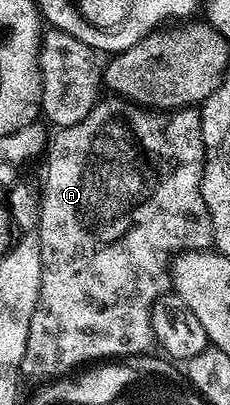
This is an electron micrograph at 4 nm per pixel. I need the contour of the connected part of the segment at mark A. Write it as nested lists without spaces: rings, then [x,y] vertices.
[[[108,99],[112,101],[97,100],[93,109],[81,122],[74,123],[73,126],[57,128],[51,134],[50,140],[46,145],[46,154],[48,153],[48,166],[44,169],[44,194],[38,197],[38,236],[40,238],[40,258],[44,266],[42,267],[42,283],[40,284],[40,294],[38,295],[38,307],[34,311],[34,319],[30,319],[30,335],[26,339],[26,355],[22,359],[21,374],[25,378],[33,377],[36,383],[51,382],[57,378],[67,378],[73,372],[75,365],[77,367],[87,366],[89,363],[107,362],[109,359],[129,359],[132,357],[142,357],[153,352],[153,347],[157,344],[154,333],[154,327],[151,326],[152,308],[157,300],[172,289],[172,271],[171,264],[174,259],[184,253],[198,253],[208,251],[213,248],[214,238],[212,236],[212,220],[210,211],[204,202],[202,195],[202,179],[204,178],[204,140],[202,139],[202,123],[200,122],[199,108],[189,107],[187,109],[177,109],[175,111],[147,111],[142,107],[137,107],[123,99]]]

